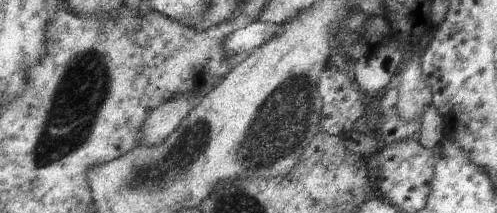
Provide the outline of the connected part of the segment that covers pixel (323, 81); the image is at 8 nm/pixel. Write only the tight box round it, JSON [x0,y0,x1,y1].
[316,63,363,136]

